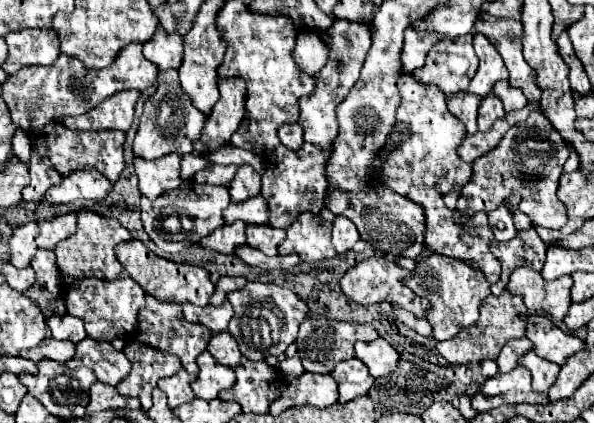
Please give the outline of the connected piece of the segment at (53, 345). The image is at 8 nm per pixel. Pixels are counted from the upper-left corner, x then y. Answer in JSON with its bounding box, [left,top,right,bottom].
[20,338,76,364]

